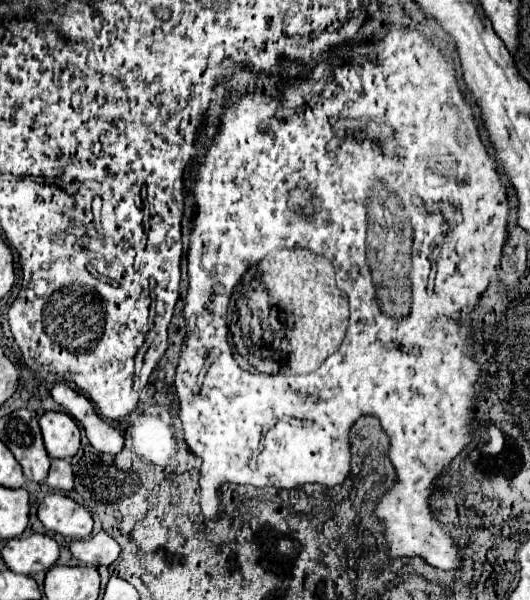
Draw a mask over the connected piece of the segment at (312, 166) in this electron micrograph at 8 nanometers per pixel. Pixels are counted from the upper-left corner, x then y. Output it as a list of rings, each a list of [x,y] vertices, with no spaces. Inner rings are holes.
[[[390,24],[384,38],[380,42],[366,42],[366,44],[346,44],[338,48],[336,58],[332,62],[318,62],[308,74],[296,78],[280,86],[280,96],[264,96],[260,92],[246,92],[240,100],[232,106],[224,108],[220,114],[218,132],[212,136],[212,142],[202,158],[202,166],[196,174],[196,186],[192,190],[196,216],[192,222],[190,232],[190,246],[188,246],[188,294],[184,304],[184,318],[188,320],[188,336],[186,346],[180,350],[178,366],[176,366],[176,392],[180,400],[178,418],[182,422],[184,440],[194,456],[200,456],[200,508],[206,520],[218,520],[220,514],[220,498],[218,490],[222,484],[254,484],[254,486],[274,486],[274,488],[302,488],[304,484],[322,484],[322,486],[336,486],[346,480],[350,474],[350,428],[362,415],[372,415],[380,420],[384,432],[388,434],[390,448],[388,458],[396,470],[396,482],[376,504],[376,518],[384,524],[384,538],[388,546],[390,558],[404,558],[404,556],[420,556],[426,564],[440,568],[440,570],[454,570],[460,566],[460,552],[454,540],[440,528],[438,520],[430,510],[430,496],[434,492],[444,492],[446,488],[436,488],[434,480],[450,466],[450,462],[472,442],[474,438],[474,384],[480,376],[480,366],[474,362],[474,348],[466,344],[466,334],[470,332],[470,318],[468,314],[478,304],[482,292],[488,288],[494,270],[500,264],[504,240],[508,236],[508,216],[510,204],[506,186],[496,170],[496,162],[492,164],[492,156],[486,152],[478,124],[474,118],[474,110],[470,102],[464,98],[458,82],[456,82],[456,68],[454,60],[440,48],[434,40],[426,38],[420,30],[410,30],[398,24]],[[366,204],[374,208],[368,214],[368,228],[366,228]],[[404,204],[410,206],[410,218],[404,210]],[[274,248],[310,248],[316,254],[326,256],[336,268],[336,282],[338,288],[346,292],[350,300],[350,326],[346,338],[336,354],[328,356],[326,362],[306,376],[286,376],[286,374],[250,374],[252,360],[256,360],[258,344],[264,344],[264,320],[266,314],[262,312],[262,300],[248,298],[244,292],[236,290],[234,286],[242,280],[246,262],[258,264],[268,252]],[[404,316],[400,322],[394,318]]]

